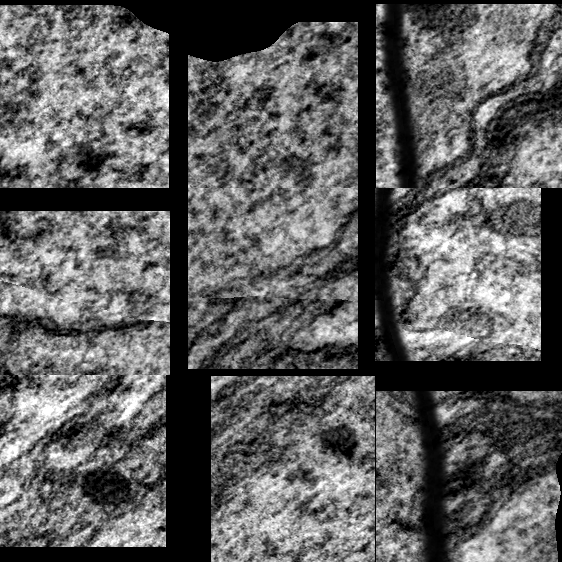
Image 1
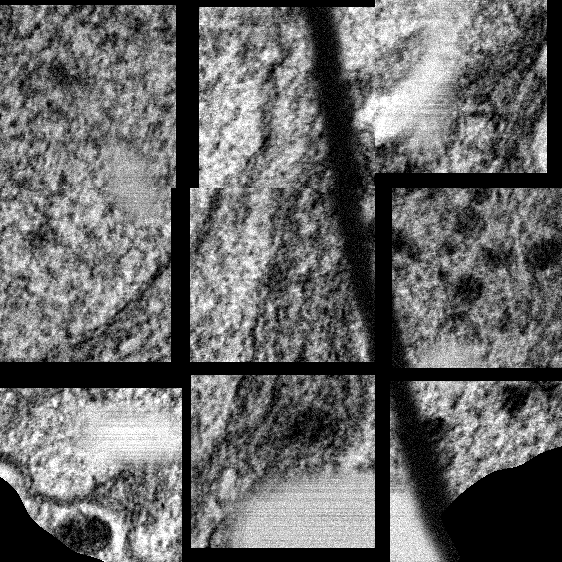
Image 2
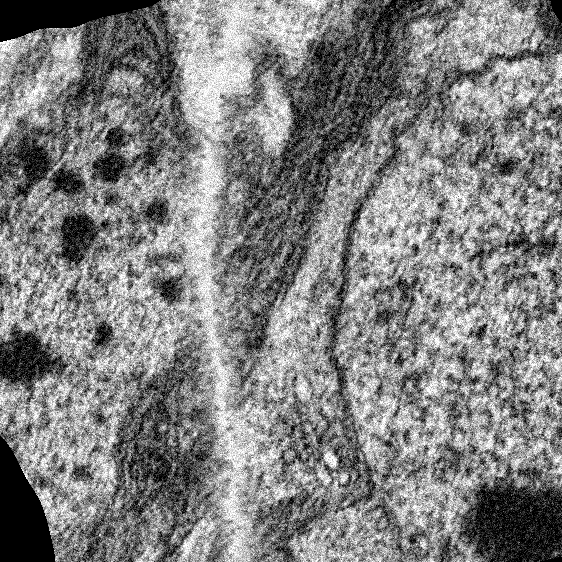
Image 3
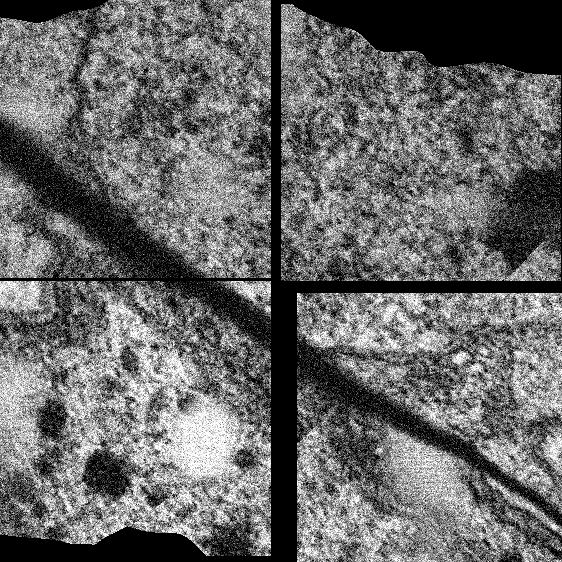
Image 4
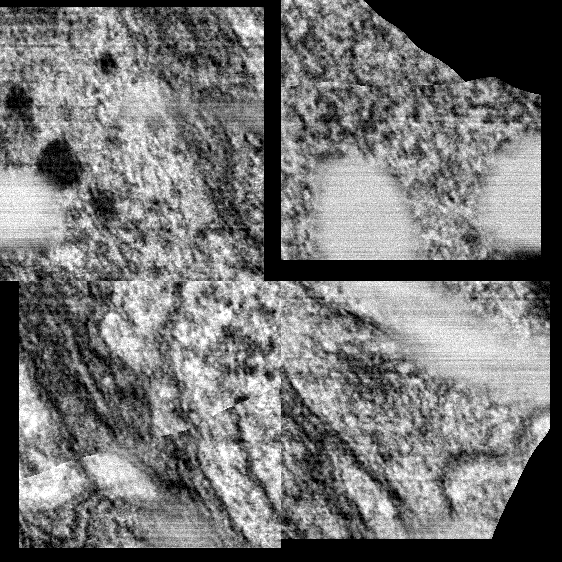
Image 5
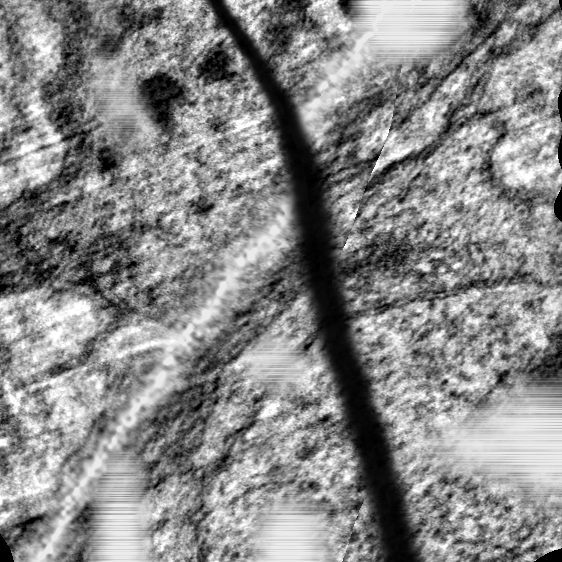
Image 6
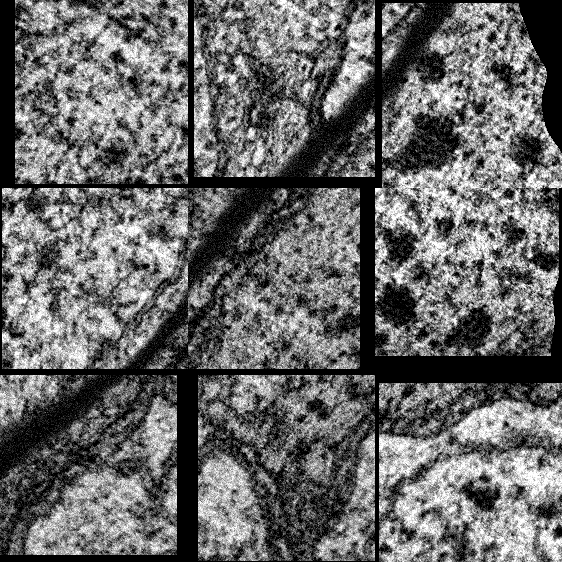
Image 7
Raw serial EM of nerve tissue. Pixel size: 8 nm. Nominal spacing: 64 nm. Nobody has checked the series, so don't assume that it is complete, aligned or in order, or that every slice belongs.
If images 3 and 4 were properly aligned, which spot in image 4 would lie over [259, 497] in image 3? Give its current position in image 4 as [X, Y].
[471, 432]

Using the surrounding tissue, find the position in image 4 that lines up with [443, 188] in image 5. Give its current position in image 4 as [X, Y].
[399, 184]

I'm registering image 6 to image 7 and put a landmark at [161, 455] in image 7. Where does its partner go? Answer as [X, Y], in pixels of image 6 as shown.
[92, 353]

